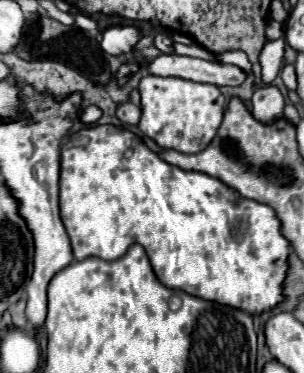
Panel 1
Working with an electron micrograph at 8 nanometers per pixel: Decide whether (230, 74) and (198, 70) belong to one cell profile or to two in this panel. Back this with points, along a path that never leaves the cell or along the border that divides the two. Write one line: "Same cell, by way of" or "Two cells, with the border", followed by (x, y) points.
Same cell, by way of (218, 71)

